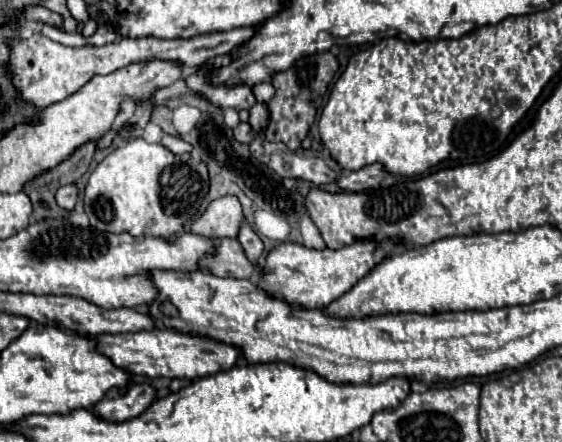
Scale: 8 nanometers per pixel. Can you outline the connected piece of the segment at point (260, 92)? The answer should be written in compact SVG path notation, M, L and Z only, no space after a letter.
M263 82L263 84L255 84L253 86L253 94L259 102L267 104L271 98L273 98L273 86L269 82Z

